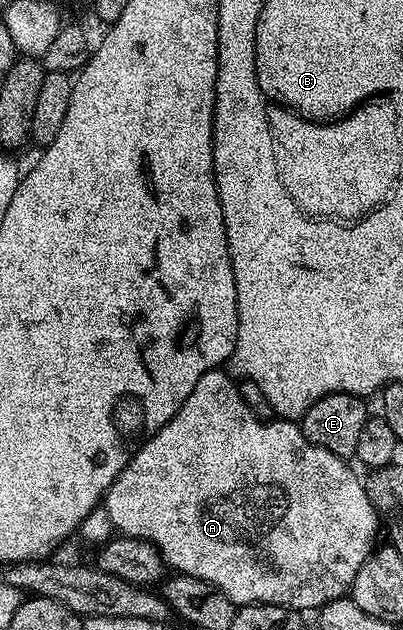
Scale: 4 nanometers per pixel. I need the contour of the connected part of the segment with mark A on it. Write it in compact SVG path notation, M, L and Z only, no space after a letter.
M220 368L211 370L202 376L202 380L198 380L198 384L194 384L194 392L186 396L186 404L182 404L176 415L136 451L123 472L114 480L102 499L103 509L108 509L109 520L120 529L117 531L123 537L139 538L142 542L156 546L165 563L175 573L214 584L214 588L223 592L237 607L286 606L297 612L319 611L327 602L343 598L351 591L354 576L358 576L358 568L362 568L377 545L376 529L379 531L382 526L380 516L370 500L365 483L356 479L355 472L348 467L351 465L345 459L326 448L318 448L318 444L310 444L295 421L279 416L265 420L250 412L246 400L242 400L240 395L237 379L231 373L224 372Z

